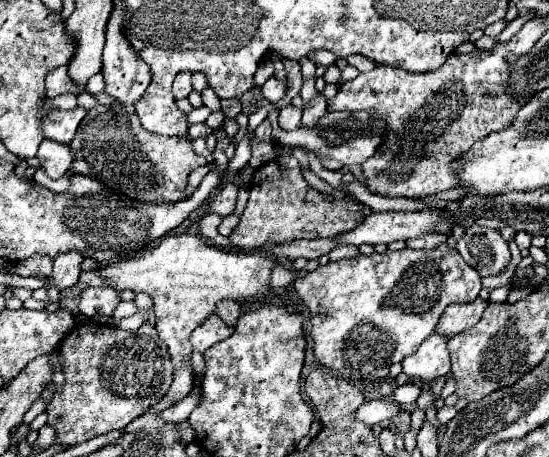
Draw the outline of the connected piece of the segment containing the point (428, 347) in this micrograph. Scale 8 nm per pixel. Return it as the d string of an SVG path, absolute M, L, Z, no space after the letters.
M438 332L428 336L428 340L424 340L424 344L416 350L414 356L408 356L402 362L402 372L410 380L420 380L424 384L446 376L450 372L450 356L444 336L440 336Z

